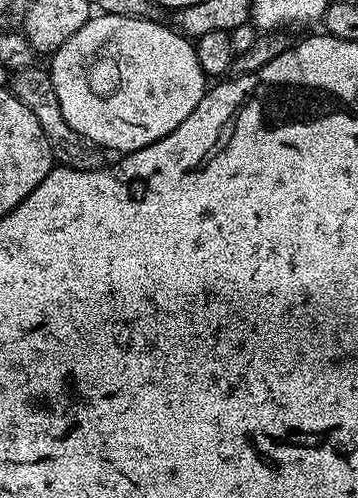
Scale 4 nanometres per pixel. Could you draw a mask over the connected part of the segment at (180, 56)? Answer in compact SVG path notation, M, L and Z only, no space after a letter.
M119 16L116 22L106 23L110 24L91 22L83 31L72 34L72 38L68 38L68 42L64 42L64 46L57 48L49 57L48 71L52 78L52 86L56 86L56 98L60 98L60 114L64 114L64 122L68 122L68 126L72 126L72 130L76 130L76 134L80 134L91 144L97 144L99 148L109 150L111 153L114 151L118 152L117 154L125 154L140 150L144 146L172 134L172 130L176 130L176 126L180 126L180 122L184 122L184 118L188 118L188 114L192 114L192 110L196 110L200 98L208 91L208 77L196 58L194 44L171 25L170 29L168 25L162 24L163 22L148 20L145 16Z

